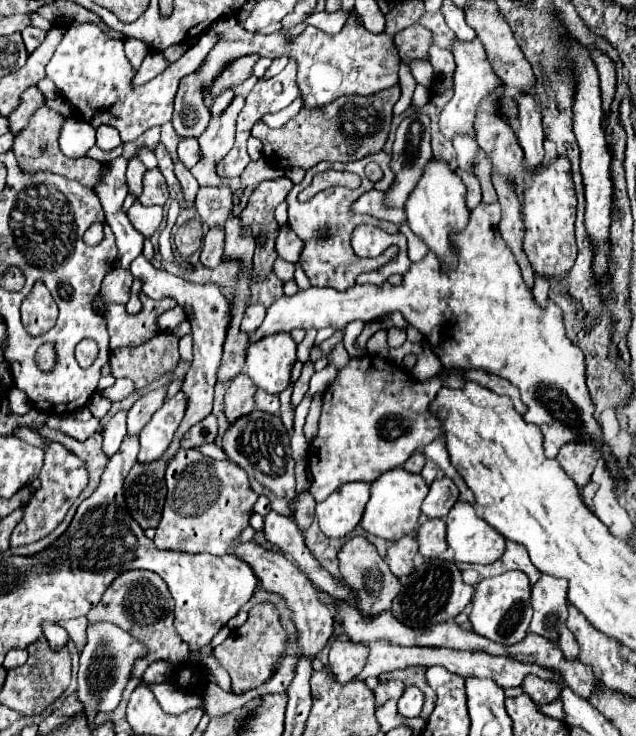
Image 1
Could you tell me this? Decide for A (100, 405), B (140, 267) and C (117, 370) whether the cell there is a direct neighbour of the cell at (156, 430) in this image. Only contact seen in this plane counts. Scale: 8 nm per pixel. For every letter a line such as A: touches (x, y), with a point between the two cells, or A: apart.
A: apart
B: touches (181, 421)
C: apart

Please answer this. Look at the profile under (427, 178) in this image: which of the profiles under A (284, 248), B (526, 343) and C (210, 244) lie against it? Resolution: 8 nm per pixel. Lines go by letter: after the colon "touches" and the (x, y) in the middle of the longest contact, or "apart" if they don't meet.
A: apart
B: touches (451, 246)
C: apart

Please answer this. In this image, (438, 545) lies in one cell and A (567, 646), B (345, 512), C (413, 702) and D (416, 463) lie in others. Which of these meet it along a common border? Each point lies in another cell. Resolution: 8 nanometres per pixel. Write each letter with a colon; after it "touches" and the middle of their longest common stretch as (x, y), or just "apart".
A: apart
B: apart
C: apart
D: apart

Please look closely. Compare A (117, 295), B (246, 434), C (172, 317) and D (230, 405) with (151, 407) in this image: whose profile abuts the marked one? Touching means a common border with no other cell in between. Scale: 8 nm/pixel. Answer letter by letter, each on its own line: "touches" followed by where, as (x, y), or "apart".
A: apart
B: apart
C: apart
D: apart

